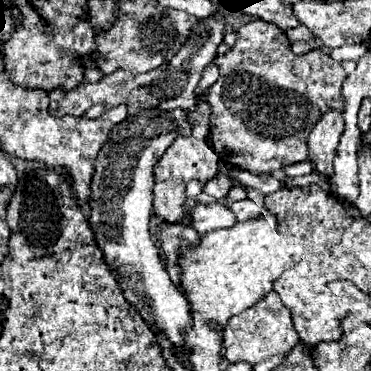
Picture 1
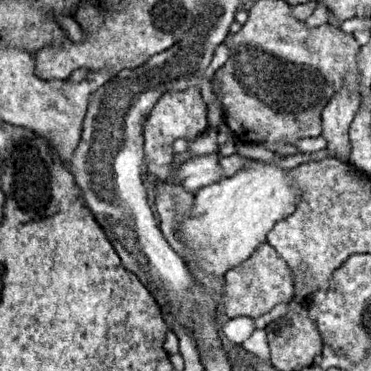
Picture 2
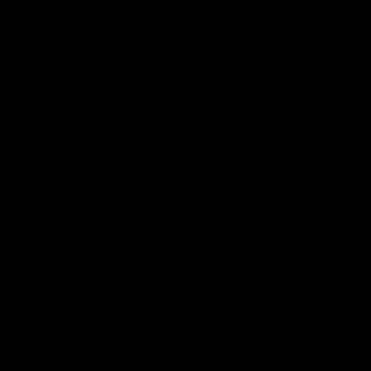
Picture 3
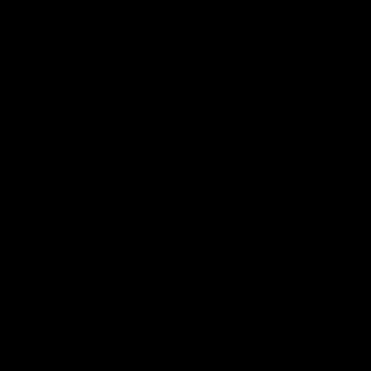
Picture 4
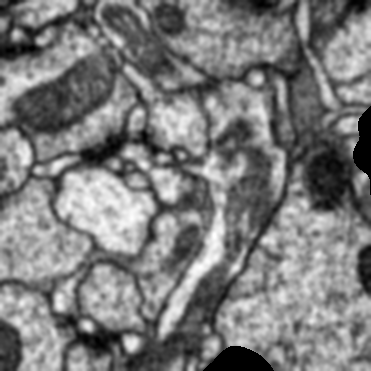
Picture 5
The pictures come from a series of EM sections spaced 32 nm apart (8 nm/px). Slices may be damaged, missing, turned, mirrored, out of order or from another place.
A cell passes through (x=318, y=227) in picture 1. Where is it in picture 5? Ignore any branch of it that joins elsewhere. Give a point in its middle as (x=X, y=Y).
(x=17, y=239)

